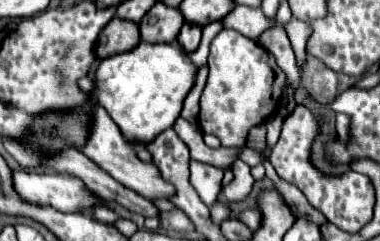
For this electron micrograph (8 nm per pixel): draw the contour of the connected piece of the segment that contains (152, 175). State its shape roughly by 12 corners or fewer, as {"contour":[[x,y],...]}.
{"contour":[[103,107],[91,111],[93,163],[147,199],[167,199],[173,185],[137,159]]}

